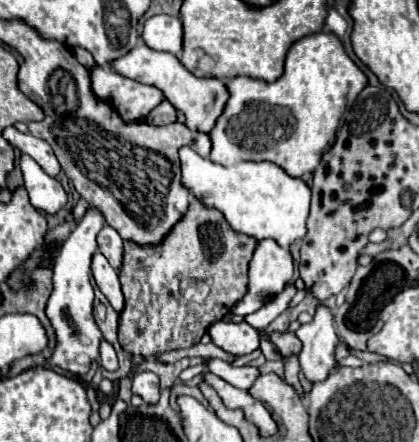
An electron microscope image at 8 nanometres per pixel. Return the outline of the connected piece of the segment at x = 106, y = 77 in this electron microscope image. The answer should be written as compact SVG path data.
M102 66L92 70L92 88L102 100L110 100L126 122L144 120L166 100L158 88L138 84L136 80L126 80L124 76L118 76Z

